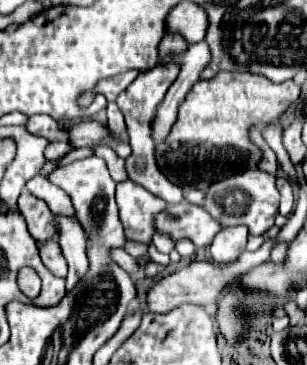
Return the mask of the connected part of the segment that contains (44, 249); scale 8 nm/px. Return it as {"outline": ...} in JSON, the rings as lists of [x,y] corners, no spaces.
{"outline":[[[51,239],[44,243],[38,244],[39,255],[43,260],[47,270],[51,270],[53,276],[67,276],[67,263],[65,258],[61,256],[61,249],[57,239]]]}

